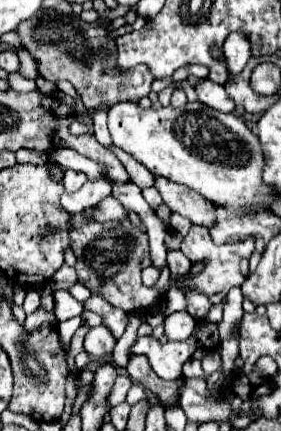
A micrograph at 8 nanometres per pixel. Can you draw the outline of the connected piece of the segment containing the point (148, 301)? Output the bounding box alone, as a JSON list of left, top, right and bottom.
[71,213,203,313]

